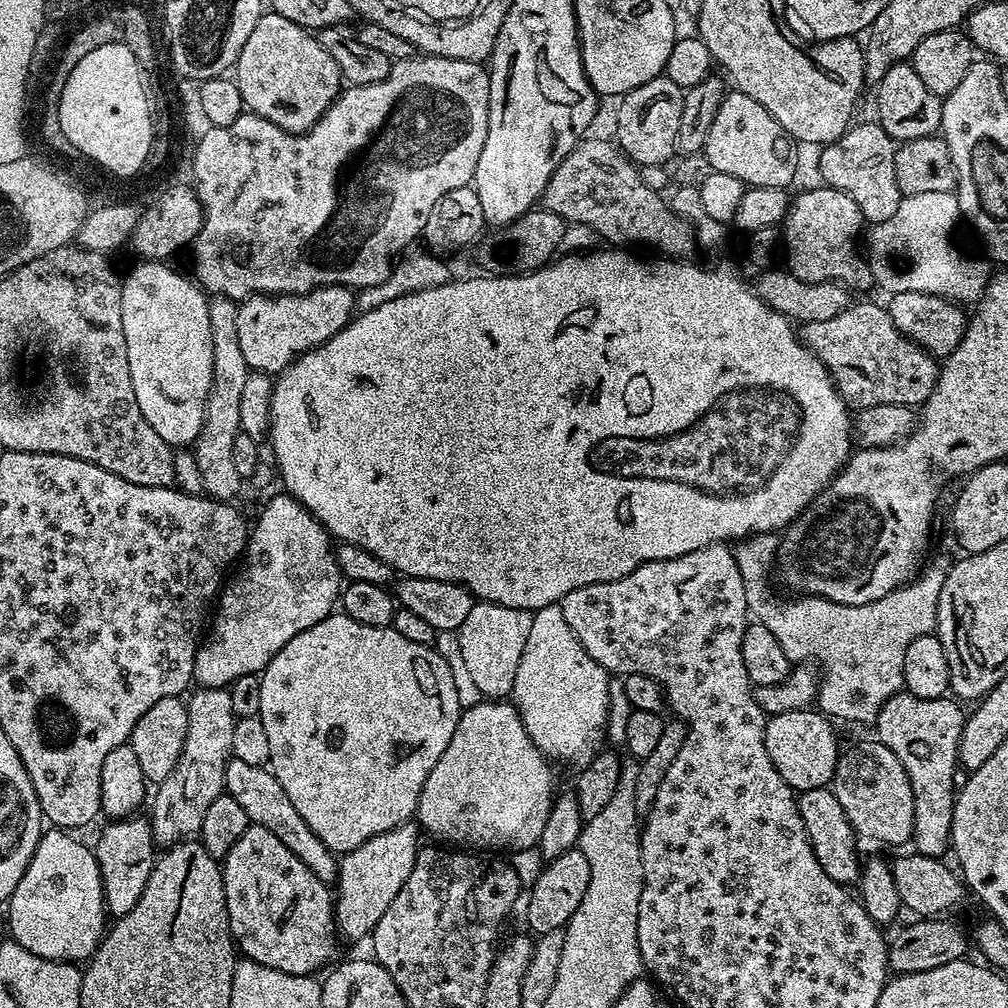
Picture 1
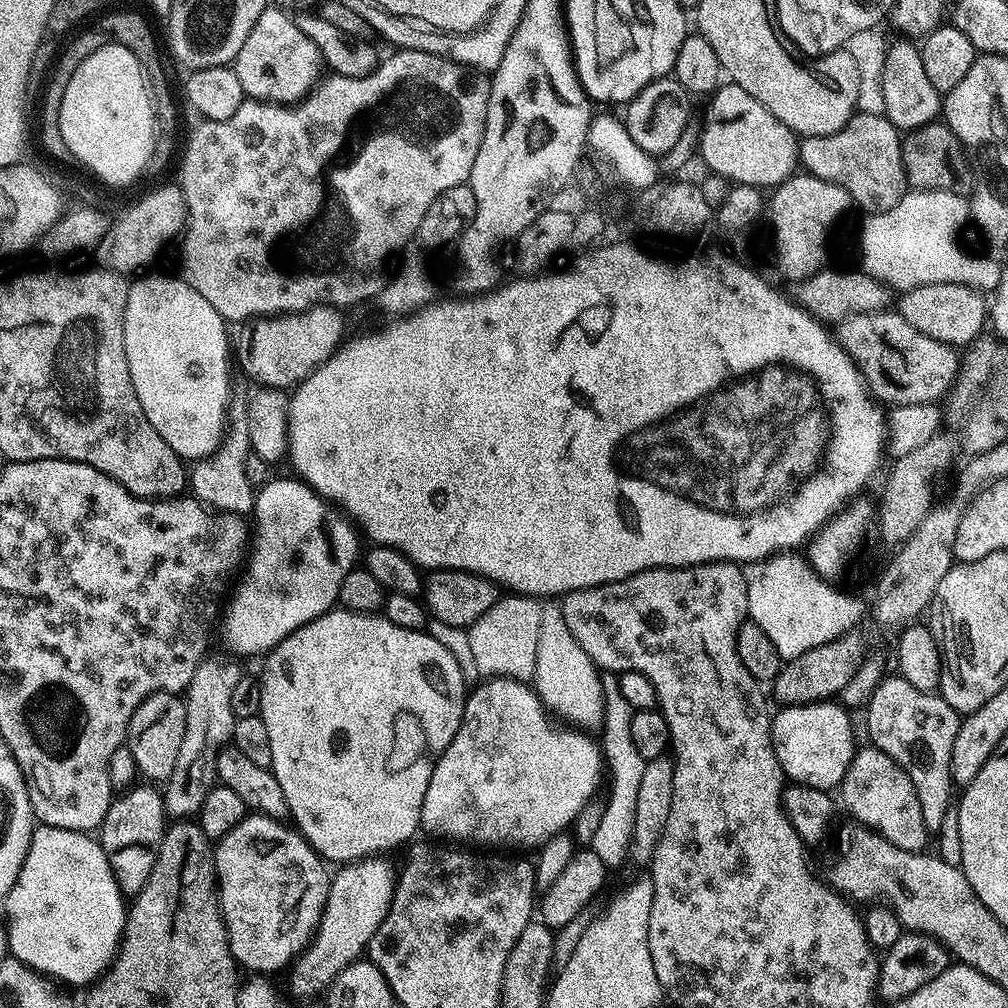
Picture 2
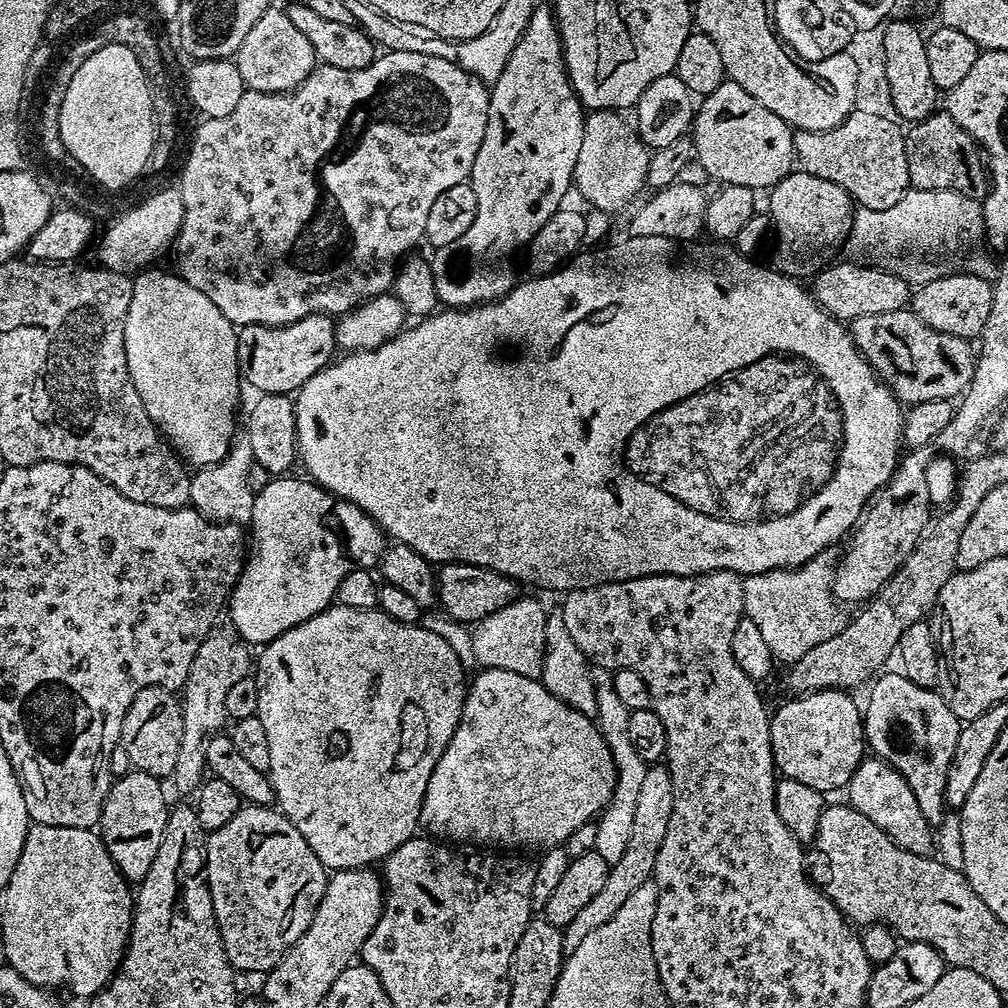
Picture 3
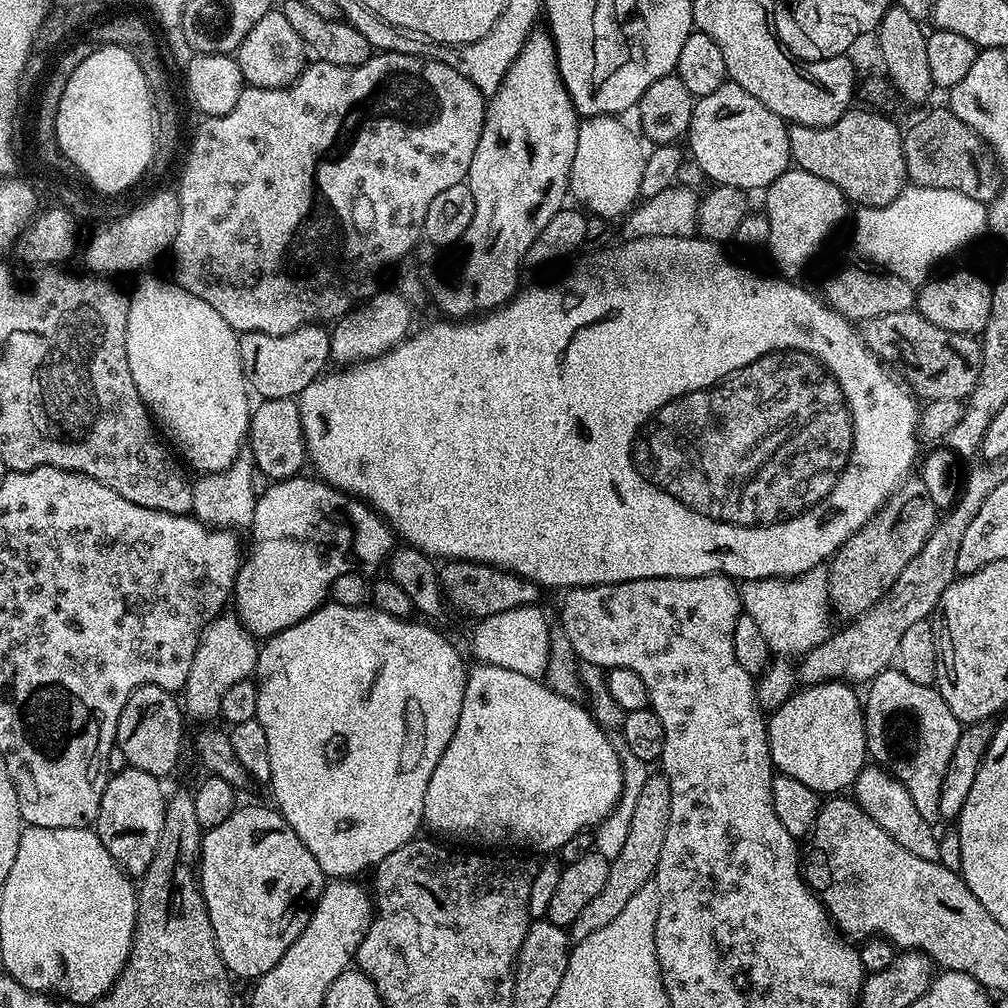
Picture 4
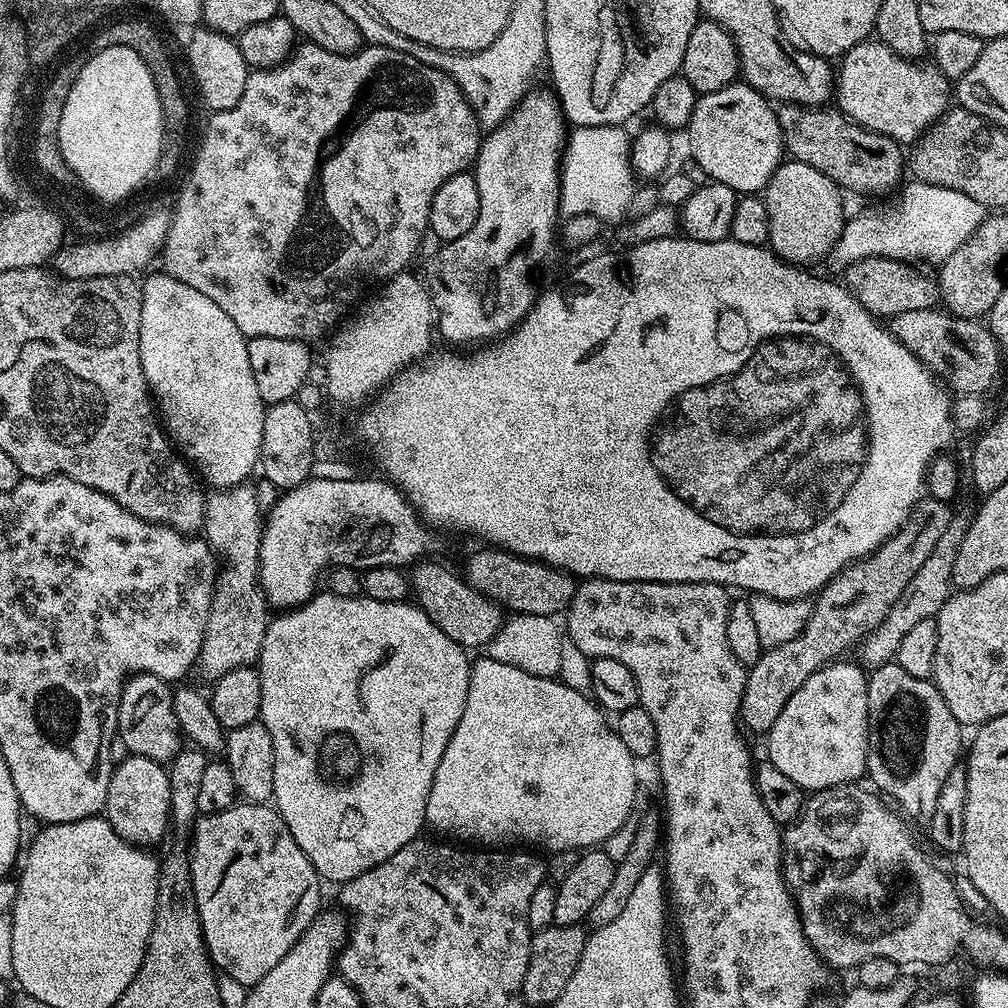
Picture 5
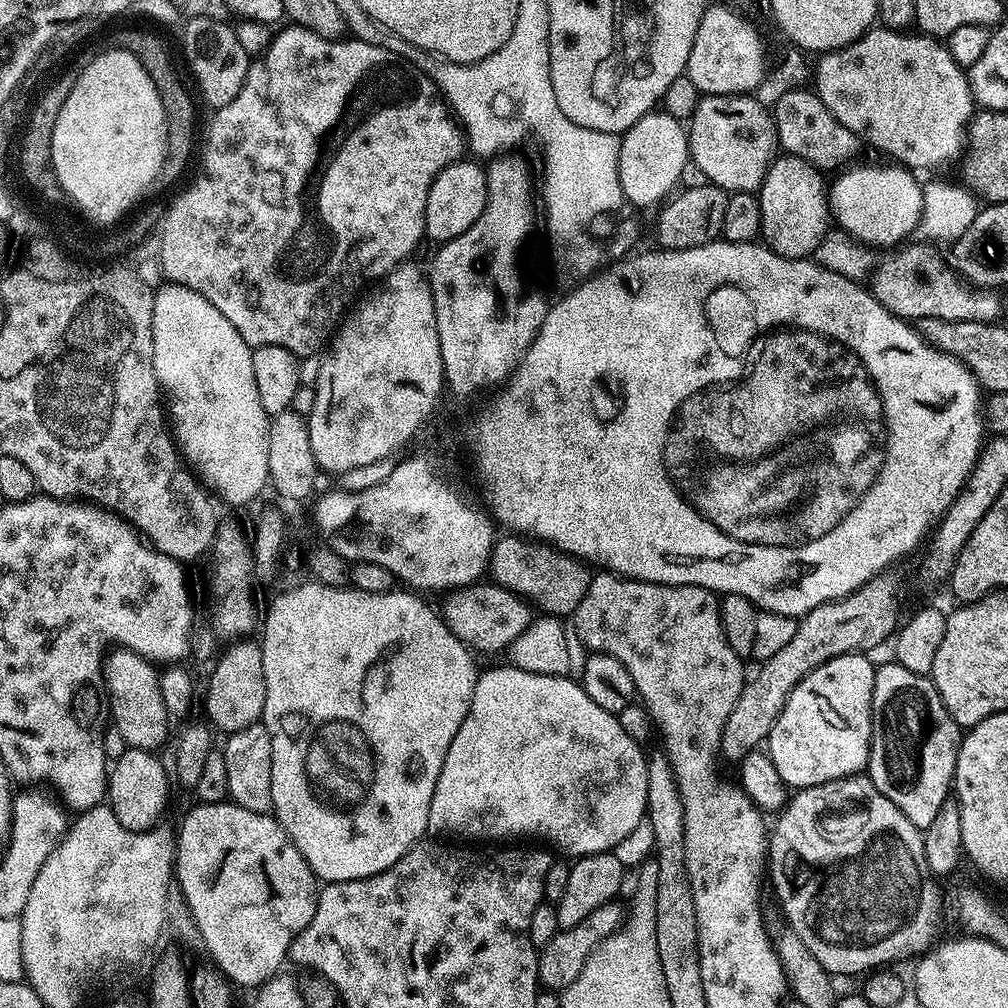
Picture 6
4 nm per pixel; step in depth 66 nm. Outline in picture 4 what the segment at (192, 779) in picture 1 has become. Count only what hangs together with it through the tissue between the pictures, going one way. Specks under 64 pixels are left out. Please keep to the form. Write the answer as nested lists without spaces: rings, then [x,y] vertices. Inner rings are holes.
[[[221,614],[208,621],[200,635],[198,650],[194,650],[194,662],[190,662],[190,678],[186,678],[182,689],[187,715],[215,717],[222,706],[222,694],[255,673],[259,653],[257,637],[239,615]]]

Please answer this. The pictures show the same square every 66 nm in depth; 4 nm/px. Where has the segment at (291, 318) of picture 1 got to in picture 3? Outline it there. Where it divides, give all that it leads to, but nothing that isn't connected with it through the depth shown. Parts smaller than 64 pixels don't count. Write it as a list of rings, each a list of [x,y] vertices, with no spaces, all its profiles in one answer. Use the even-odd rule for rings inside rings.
[[[310,314],[293,324],[285,324],[283,328],[267,328],[265,324],[246,324],[236,333],[236,360],[240,364],[240,375],[248,380],[260,394],[283,396],[295,394],[314,374],[318,374],[333,363],[332,356],[338,352],[335,338],[336,325],[333,317],[327,314]]]

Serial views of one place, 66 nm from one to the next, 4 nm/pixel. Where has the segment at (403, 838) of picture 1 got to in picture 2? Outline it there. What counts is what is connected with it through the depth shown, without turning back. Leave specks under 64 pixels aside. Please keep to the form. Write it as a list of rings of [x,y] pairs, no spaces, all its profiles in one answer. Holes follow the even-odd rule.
[[[382,858],[353,860],[335,869],[316,935],[291,965],[294,991],[306,996],[323,993],[339,972],[361,959],[362,952],[356,949],[356,944],[361,950],[371,945],[378,926],[382,926],[390,910],[398,879],[397,869],[392,869],[391,862],[378,859]]]

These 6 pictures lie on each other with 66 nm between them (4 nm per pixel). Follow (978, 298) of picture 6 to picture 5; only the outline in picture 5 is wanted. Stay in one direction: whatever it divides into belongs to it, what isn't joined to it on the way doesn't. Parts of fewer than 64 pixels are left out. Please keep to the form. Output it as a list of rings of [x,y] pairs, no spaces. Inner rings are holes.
[[[871,256],[865,260],[856,260],[848,265],[843,273],[842,280],[852,297],[858,301],[869,314],[877,318],[891,318],[898,314],[906,314],[906,310],[926,310],[937,307],[938,284],[924,272],[919,272],[919,267],[903,260],[887,260],[885,256]]]

